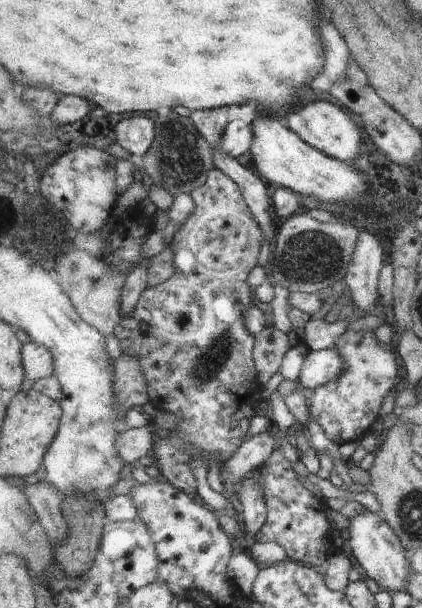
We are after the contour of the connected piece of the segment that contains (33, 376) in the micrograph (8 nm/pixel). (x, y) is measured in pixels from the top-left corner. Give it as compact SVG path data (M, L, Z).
M30 341L23 344L21 354L27 379L35 382L55 375L53 354L45 346Z

